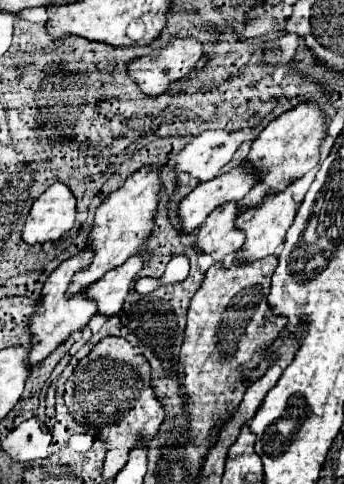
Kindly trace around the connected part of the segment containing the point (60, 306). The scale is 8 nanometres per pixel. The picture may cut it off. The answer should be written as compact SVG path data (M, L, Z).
M82 249L76 257L66 259L56 271L52 271L52 275L46 279L40 301L36 305L34 317L30 317L30 333L34 337L34 341L30 341L30 353L28 353L28 365L36 367L40 365L48 355L52 355L52 351L56 347L60 347L74 331L80 331L82 327L88 325L90 317L96 313L96 303L86 299L84 293L78 293L74 297L66 297L66 287L70 283L70 277L74 273L78 273L80 269L84 269L86 265L90 265L92 259L92 251L90 249Z

